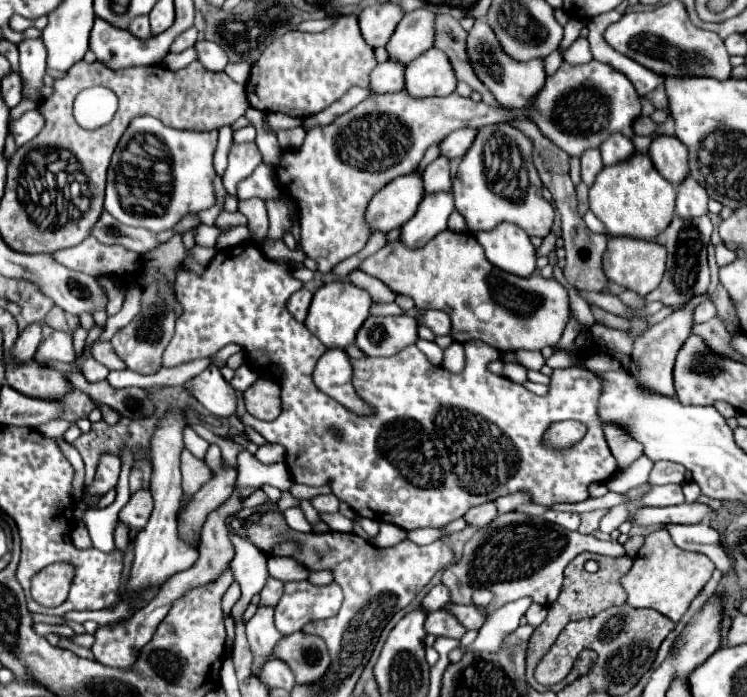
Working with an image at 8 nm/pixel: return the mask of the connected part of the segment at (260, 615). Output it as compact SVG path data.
M259 606L255 616L247 622L247 640L253 652L253 666L251 666L253 674L257 674L257 670L261 668L261 662L267 662L279 638L283 638L283 634L273 624L273 608Z

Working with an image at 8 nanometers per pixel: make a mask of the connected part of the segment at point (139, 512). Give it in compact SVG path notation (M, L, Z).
M141 490L131 496L131 500L125 504L125 508L119 512L119 520L129 528L143 528L149 520L149 514L153 510L153 498L149 492Z

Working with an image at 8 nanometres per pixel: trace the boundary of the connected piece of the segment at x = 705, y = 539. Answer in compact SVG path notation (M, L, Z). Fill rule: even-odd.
M667 524L663 528L669 530L673 542L679 548L707 554L723 574L731 570L731 560L719 540L719 532L709 524Z

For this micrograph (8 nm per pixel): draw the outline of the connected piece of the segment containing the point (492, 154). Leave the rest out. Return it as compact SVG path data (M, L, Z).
M493 124L477 132L453 180L455 208L465 216L469 232L491 230L499 222L513 222L529 236L545 238L553 224L553 206L543 198L543 182L533 166L533 142L513 124Z

